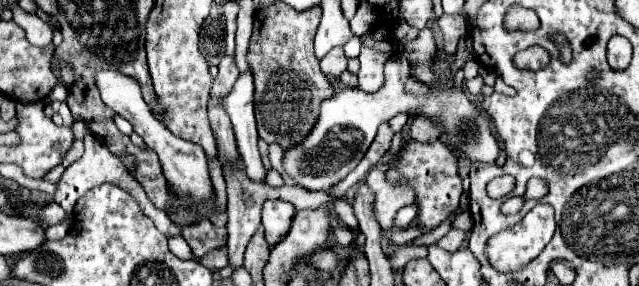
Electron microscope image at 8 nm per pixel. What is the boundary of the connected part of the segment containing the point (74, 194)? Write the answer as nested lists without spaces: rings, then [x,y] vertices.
[[[87,132],[87,136],[85,136],[83,142],[85,142],[85,154],[83,154],[83,158],[77,160],[77,162],[73,162],[73,164],[65,170],[61,182],[57,184],[57,192],[53,194],[53,200],[55,200],[67,214],[73,212],[75,202],[77,202],[89,188],[95,188],[95,186],[99,186],[99,184],[109,182],[109,184],[117,184],[119,188],[125,188],[125,192],[133,192],[133,198],[137,200],[137,204],[141,204],[141,210],[145,212],[145,216],[149,216],[149,218],[153,220],[153,224],[157,226],[159,232],[163,232],[165,236],[177,236],[177,234],[181,234],[179,228],[169,220],[169,216],[167,216],[161,208],[157,208],[157,206],[153,206],[153,204],[149,202],[149,198],[147,198],[145,190],[141,188],[141,184],[139,184],[133,176],[129,176],[129,172],[125,172],[125,166],[121,164],[121,160],[119,160],[117,156],[113,156],[113,154],[105,148],[105,144],[103,144],[101,140],[97,140],[91,132]]]

